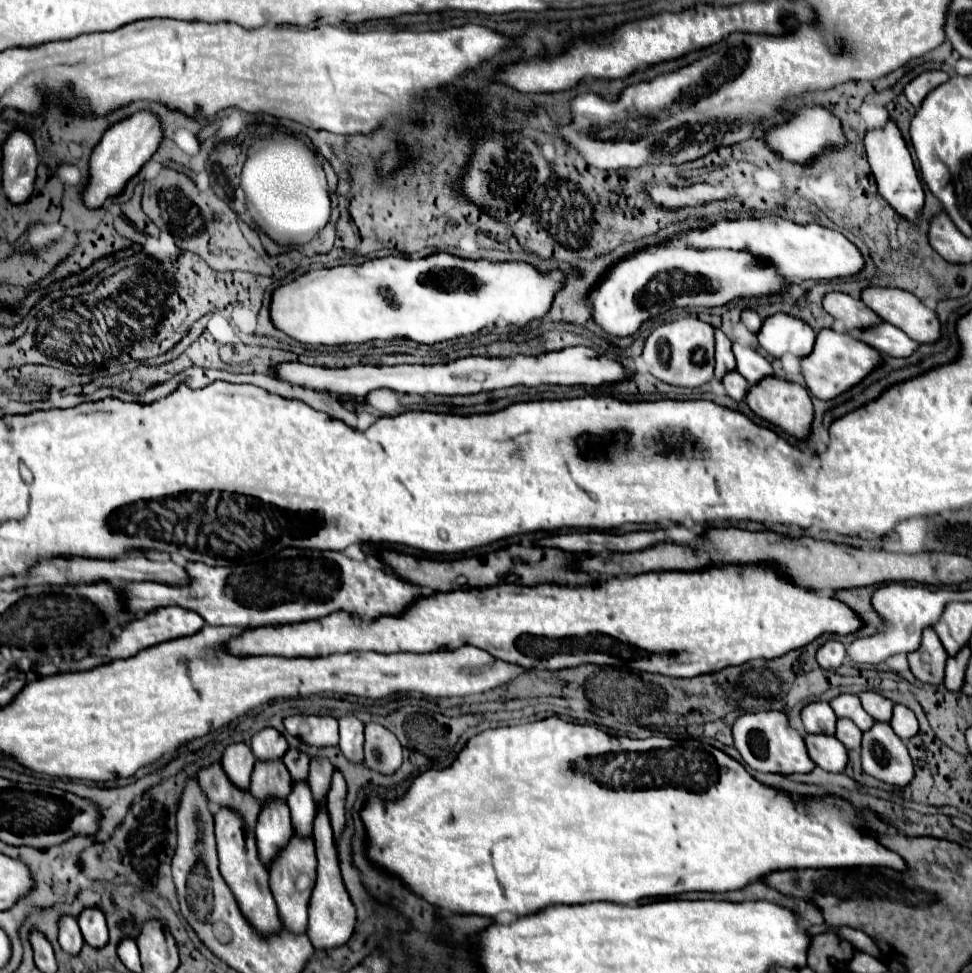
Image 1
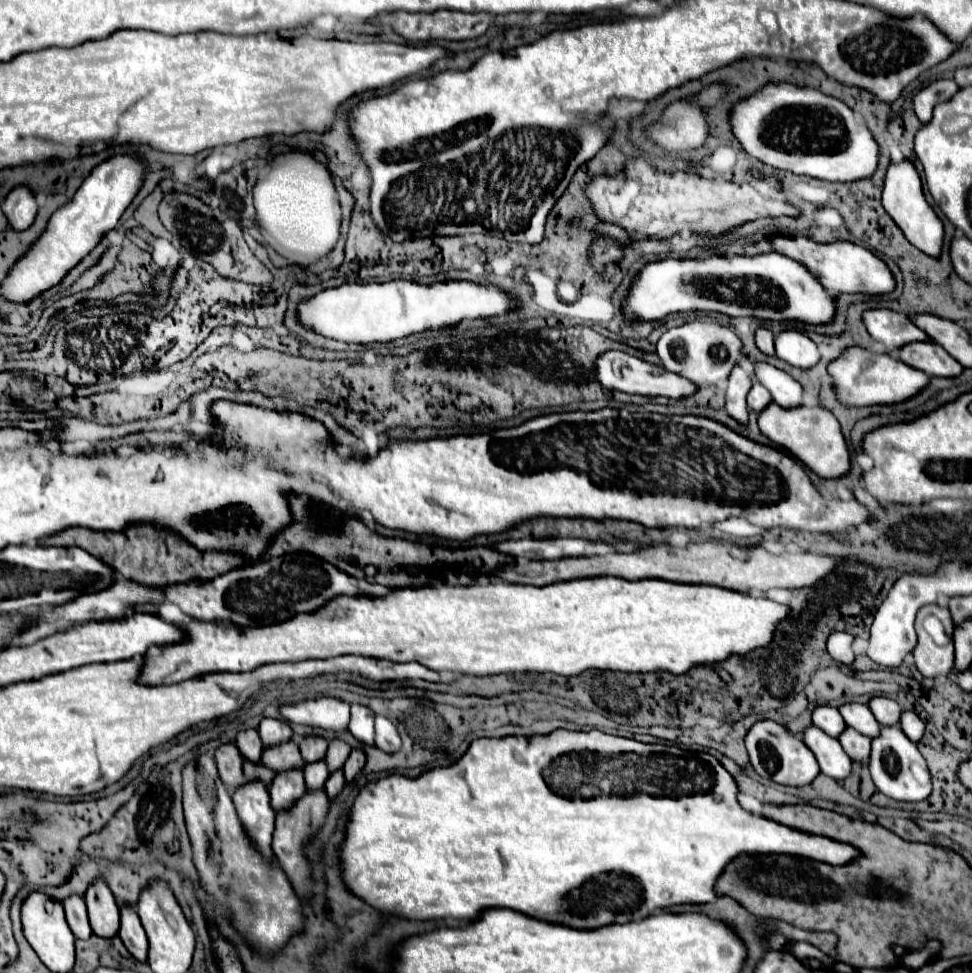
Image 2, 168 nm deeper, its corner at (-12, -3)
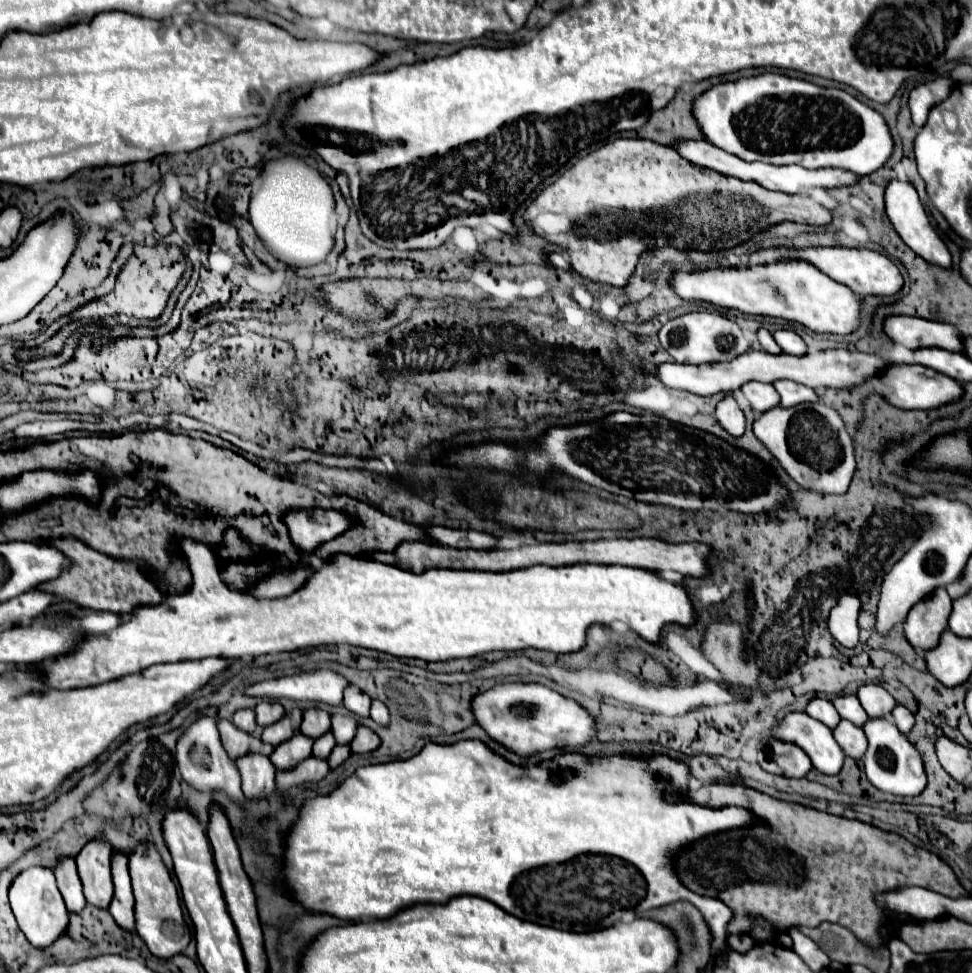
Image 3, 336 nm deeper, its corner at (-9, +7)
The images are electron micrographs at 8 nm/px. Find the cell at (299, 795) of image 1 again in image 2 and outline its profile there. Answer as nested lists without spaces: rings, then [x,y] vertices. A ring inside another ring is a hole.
[[[318,760],[318,762],[312,762],[312,764],[306,764],[304,766],[304,776],[306,776],[306,788],[310,790],[316,790],[316,788],[322,788],[324,782],[328,780],[328,766],[324,760]]]

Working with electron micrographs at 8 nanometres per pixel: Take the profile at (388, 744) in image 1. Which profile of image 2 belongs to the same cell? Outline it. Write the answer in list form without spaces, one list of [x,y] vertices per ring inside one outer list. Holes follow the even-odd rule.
[[[376,716],[376,738],[374,738],[374,742],[384,752],[396,752],[396,750],[400,750],[400,744],[402,744],[396,726],[384,716]]]

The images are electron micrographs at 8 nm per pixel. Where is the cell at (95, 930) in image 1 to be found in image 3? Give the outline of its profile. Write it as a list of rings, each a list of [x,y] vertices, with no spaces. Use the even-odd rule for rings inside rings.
[[[105,838],[91,840],[75,858],[83,894],[95,908],[109,908],[113,896],[111,882],[111,846]]]

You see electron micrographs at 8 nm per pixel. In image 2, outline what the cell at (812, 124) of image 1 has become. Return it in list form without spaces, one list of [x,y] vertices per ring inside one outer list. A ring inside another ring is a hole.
[[[772,82],[762,86],[752,96],[736,102],[730,108],[730,130],[740,142],[742,150],[756,158],[758,162],[786,170],[786,172],[812,172],[802,176],[812,176],[828,182],[854,182],[872,178],[878,166],[878,144],[866,124],[860,124],[852,110],[838,98],[826,96],[816,88],[800,88],[786,82]]]

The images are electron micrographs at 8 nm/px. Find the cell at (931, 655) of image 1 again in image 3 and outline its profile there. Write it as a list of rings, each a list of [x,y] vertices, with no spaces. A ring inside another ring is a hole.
[[[945,588],[933,590],[927,598],[917,602],[905,620],[905,636],[915,650],[933,650],[941,634],[947,630],[951,616],[951,598]]]

